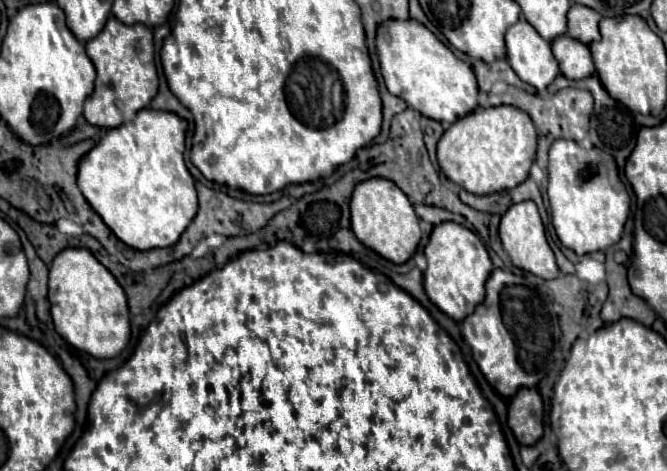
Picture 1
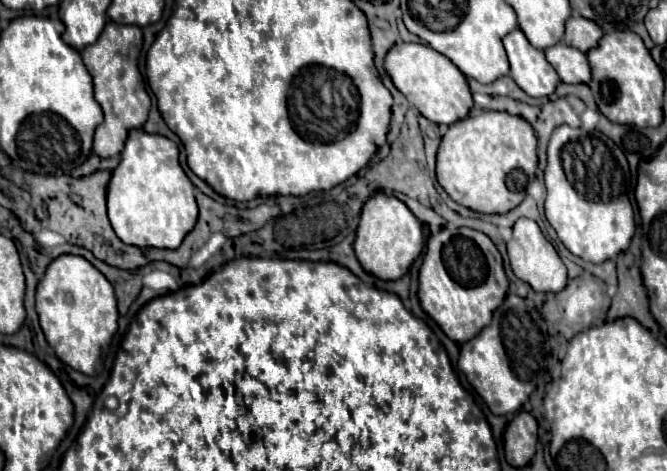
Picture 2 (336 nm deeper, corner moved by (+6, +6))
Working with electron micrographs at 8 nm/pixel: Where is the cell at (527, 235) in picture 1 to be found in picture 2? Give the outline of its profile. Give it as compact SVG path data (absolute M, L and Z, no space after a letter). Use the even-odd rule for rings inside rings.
M519 218L513 226L513 238L507 242L507 254L513 274L527 282L535 292L561 292L567 286L567 268L555 248L547 242L539 226L529 218Z

